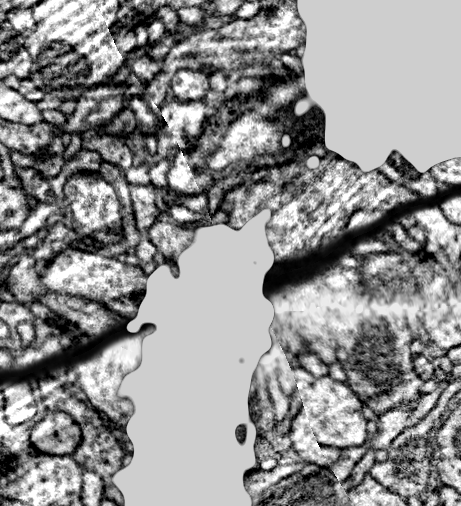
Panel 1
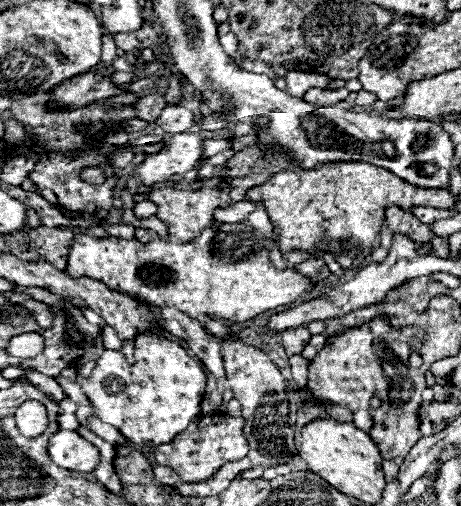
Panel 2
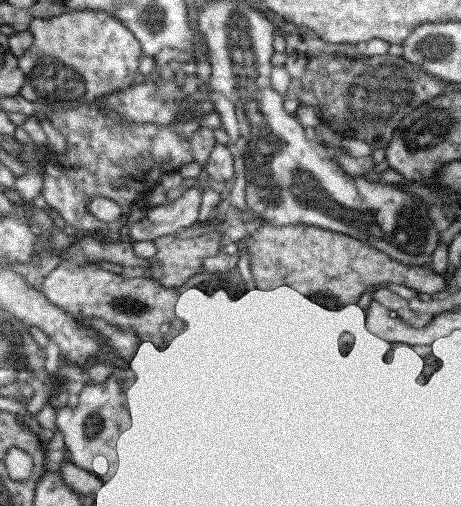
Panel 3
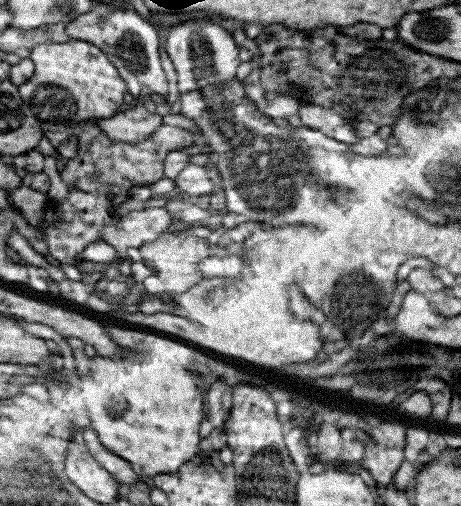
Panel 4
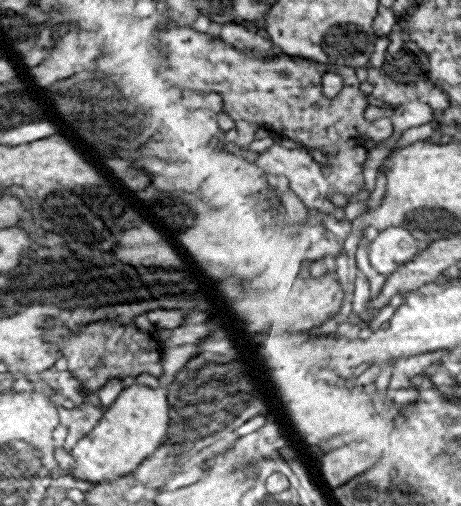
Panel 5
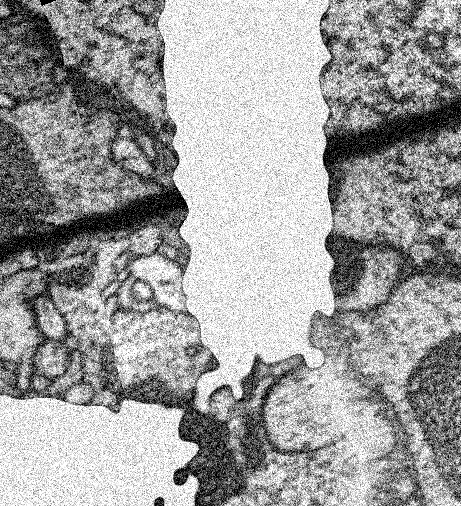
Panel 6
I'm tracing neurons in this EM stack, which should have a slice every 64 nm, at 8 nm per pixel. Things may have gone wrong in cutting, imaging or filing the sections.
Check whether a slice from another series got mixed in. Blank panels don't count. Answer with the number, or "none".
6

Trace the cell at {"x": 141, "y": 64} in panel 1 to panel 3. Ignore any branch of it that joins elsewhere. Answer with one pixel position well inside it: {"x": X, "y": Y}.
{"x": 202, "y": 142}

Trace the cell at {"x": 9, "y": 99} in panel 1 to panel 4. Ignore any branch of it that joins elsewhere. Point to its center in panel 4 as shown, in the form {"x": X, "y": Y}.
{"x": 5, "y": 176}

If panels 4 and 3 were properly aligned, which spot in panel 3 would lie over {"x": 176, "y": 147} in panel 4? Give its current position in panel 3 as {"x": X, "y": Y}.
{"x": 209, "y": 126}

